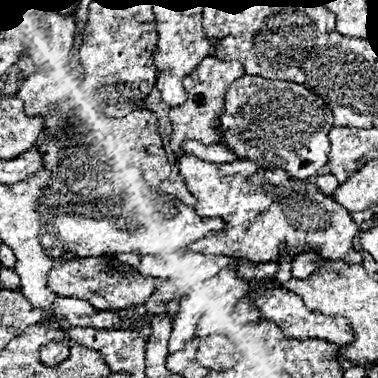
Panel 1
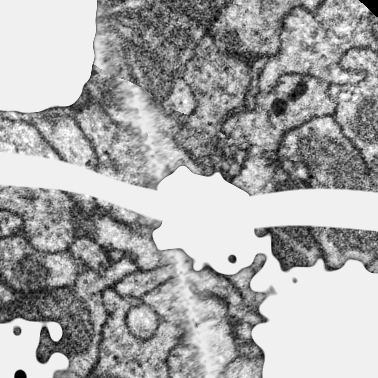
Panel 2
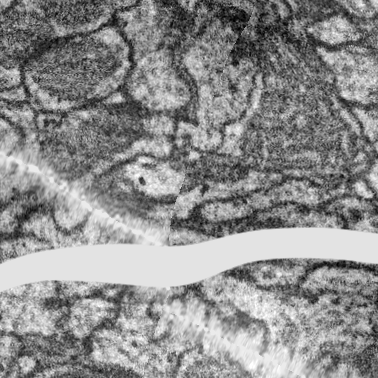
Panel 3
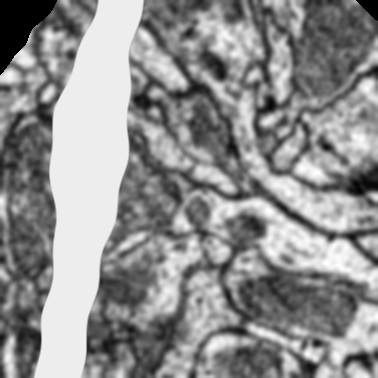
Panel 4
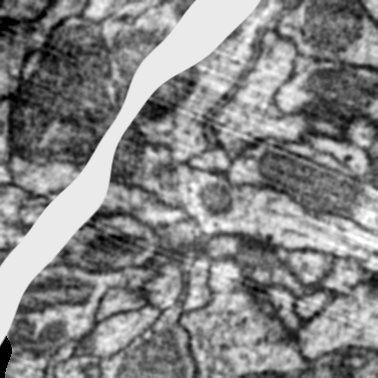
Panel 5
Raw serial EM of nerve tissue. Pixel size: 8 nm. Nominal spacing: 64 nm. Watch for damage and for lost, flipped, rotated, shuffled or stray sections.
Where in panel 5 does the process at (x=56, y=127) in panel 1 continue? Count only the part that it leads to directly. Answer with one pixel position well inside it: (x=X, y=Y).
(x=19, y=7)

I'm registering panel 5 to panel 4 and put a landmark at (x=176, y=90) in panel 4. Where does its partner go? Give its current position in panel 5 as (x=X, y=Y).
(x=71, y=252)

